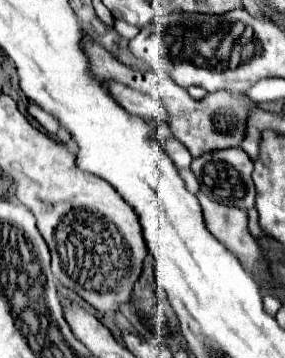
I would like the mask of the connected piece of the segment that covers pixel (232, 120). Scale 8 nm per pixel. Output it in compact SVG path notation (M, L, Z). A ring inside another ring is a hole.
M83 31L83 47L91 59L91 71L103 71L105 67L111 69L111 77L109 79L119 79L129 87L135 87L147 95L155 95L169 113L169 129L171 133L183 143L187 145L189 153L193 157L199 157L205 151L215 151L215 149L229 149L229 147L239 147L241 141L245 139L245 131L247 131L247 117L249 117L249 109L257 107L257 103L253 99L249 99L247 95L233 95L227 91L217 91L217 93L209 93L207 97L203 97L201 101L195 101L189 97L189 93L181 87L177 87L169 75L165 85L161 85L153 73L149 71L137 71L131 69L127 65L123 65L119 59L115 59L105 47L101 47L99 43L91 41L91 37Z

